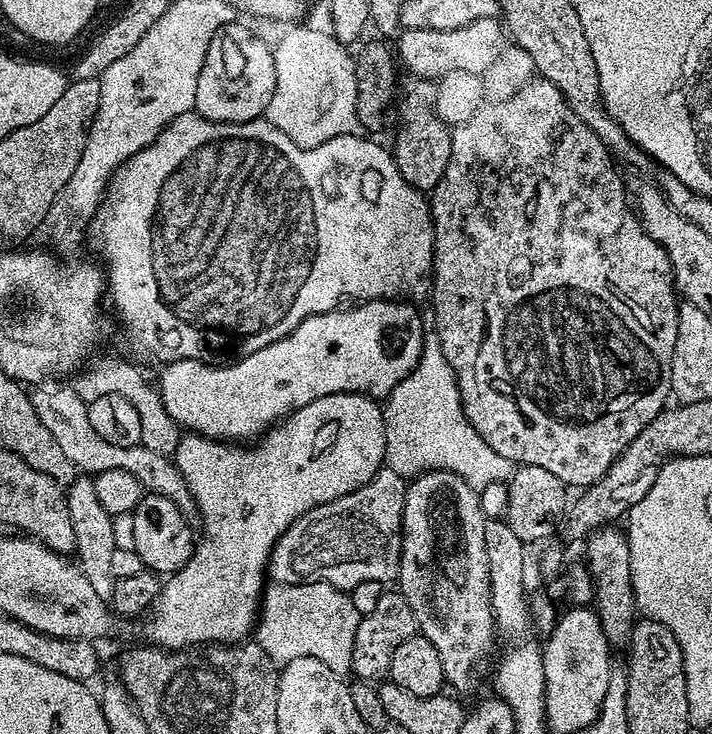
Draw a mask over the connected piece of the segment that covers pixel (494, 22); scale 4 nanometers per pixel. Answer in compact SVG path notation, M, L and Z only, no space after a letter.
M478 18L473 24L458 26L458 30L404 28L394 40L395 55L416 78L438 78L442 74L450 74L450 70L470 70L470 74L482 74L490 70L505 46L506 29L497 18Z

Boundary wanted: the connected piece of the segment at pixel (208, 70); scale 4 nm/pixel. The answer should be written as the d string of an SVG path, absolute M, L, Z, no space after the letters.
M240 23L222 26L214 34L214 38L210 38L206 63L202 74L198 74L196 108L208 120L259 120L267 113L270 98L274 98L276 71L273 49L262 37L255 36L246 25Z

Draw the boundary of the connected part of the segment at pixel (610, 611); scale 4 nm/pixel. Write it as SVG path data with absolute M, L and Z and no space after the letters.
M605 526L596 529L587 537L588 568L594 585L594 611L600 619L602 630L606 634L609 645L627 645L632 639L632 629L638 623L636 599L632 589L632 575L630 574L630 550L628 537L616 526Z

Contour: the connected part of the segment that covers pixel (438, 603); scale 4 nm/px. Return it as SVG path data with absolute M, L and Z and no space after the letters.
M424 472L421 476L415 477L407 485L404 494L404 517L400 523L402 539L400 541L398 591L400 595L406 598L406 602L414 614L419 635L426 637L427 640L433 643L434 648L438 650L438 656L442 658L442 662L444 663L445 681L449 685L453 684L457 688L457 690L455 689L457 693L472 692L479 686L480 671L483 670L484 663L488 660L488 651L492 648L492 636L494 637L492 591L490 590L490 562L486 554L486 534L484 533L486 515L484 516L484 508L480 505L480 496L481 493L469 486L462 478L458 478L458 474L454 474L453 472Z

